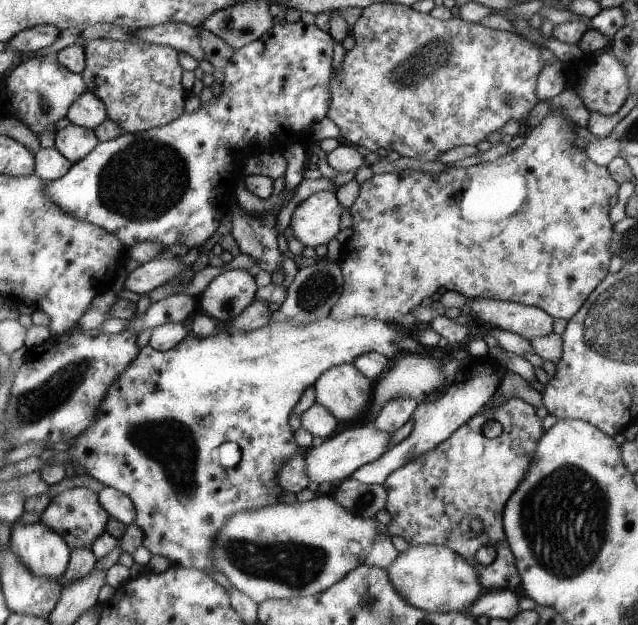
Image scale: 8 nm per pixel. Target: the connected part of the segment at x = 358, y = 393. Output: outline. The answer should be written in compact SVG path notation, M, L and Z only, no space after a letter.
M353 363L325 371L314 384L316 401L341 422L353 422L371 402L371 382Z

